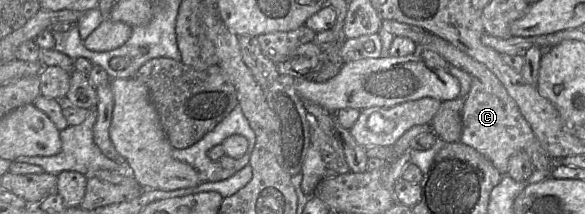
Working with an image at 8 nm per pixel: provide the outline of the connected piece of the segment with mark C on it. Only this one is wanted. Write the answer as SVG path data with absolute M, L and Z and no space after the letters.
M432 33L427 34L419 44L439 53L450 65L466 71L471 76L471 88L464 98L462 109L462 132L459 139L461 143L476 149L485 156L502 175L506 175L510 157L520 151L525 151L530 156L534 170L552 170L558 160L548 156L516 102L485 65L449 41Z

